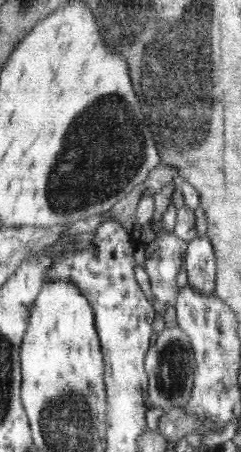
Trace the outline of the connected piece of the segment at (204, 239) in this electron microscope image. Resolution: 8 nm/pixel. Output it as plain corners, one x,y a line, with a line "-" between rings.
207,234
197,236
188,243
185,261
187,282
204,295
214,293
217,268
214,249

